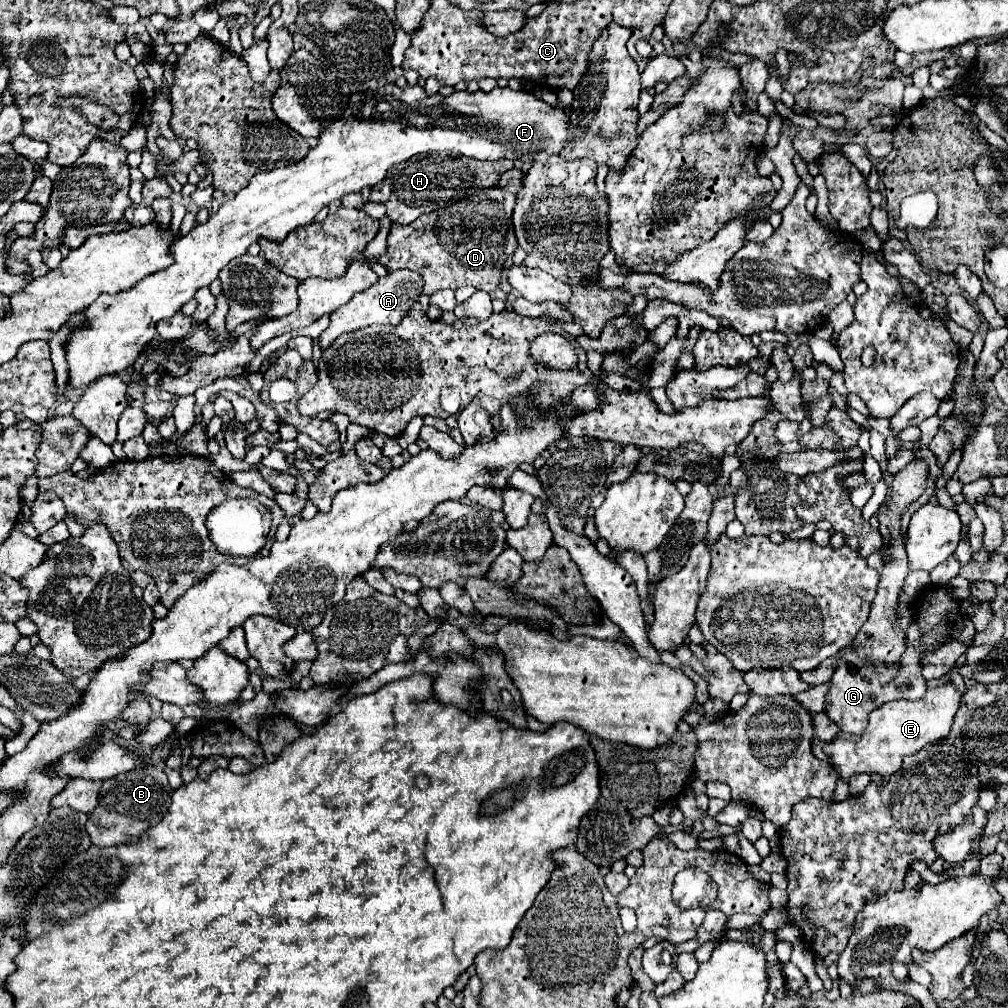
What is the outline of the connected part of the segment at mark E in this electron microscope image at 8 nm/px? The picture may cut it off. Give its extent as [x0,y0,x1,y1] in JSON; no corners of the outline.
[823,683,961,783]

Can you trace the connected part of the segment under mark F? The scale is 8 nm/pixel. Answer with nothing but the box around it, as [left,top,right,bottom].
[65,87,569,387]

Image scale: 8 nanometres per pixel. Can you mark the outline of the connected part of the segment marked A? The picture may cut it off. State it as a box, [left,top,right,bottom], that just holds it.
[319,269,423,349]

